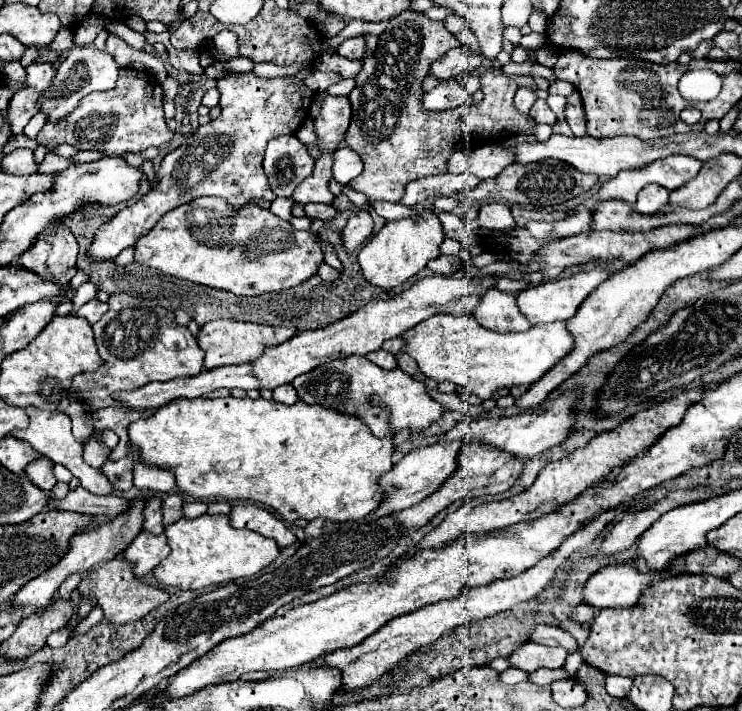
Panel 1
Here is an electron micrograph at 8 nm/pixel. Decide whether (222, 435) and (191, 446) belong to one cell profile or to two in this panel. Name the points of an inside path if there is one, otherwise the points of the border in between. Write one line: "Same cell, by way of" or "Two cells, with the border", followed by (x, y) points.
Same cell, by way of (209, 448)

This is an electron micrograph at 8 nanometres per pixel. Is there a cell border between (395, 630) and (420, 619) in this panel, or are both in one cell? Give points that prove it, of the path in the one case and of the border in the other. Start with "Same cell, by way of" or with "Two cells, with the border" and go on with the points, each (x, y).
Same cell, by way of (407, 622)

